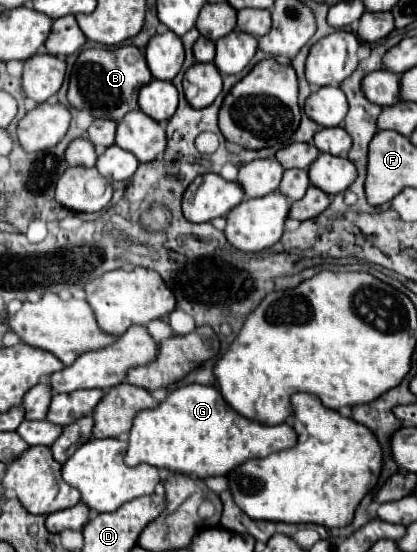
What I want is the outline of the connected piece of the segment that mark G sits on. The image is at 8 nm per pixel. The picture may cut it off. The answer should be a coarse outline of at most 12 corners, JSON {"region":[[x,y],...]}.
{"region":[[215,387],[133,417],[125,463],[205,479],[287,449],[289,423],[245,419]]}

